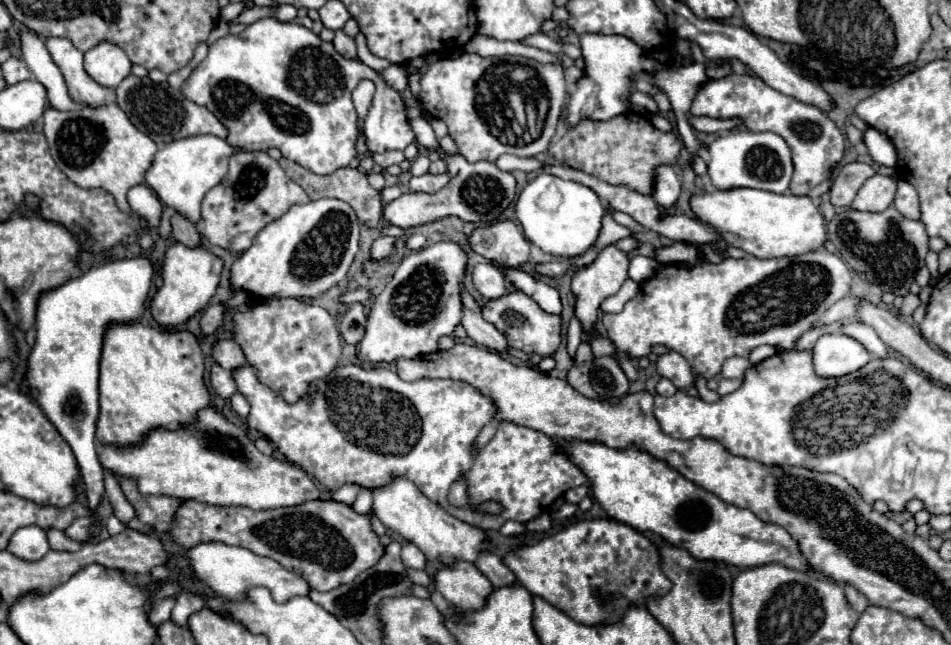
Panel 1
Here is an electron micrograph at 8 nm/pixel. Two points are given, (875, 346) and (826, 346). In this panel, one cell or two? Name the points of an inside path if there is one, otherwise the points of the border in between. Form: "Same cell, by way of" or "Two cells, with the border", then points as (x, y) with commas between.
Two cells, with the border (839, 333), (850, 336), (850, 338), (860, 342), (870, 354), (873, 354), (873, 357)

